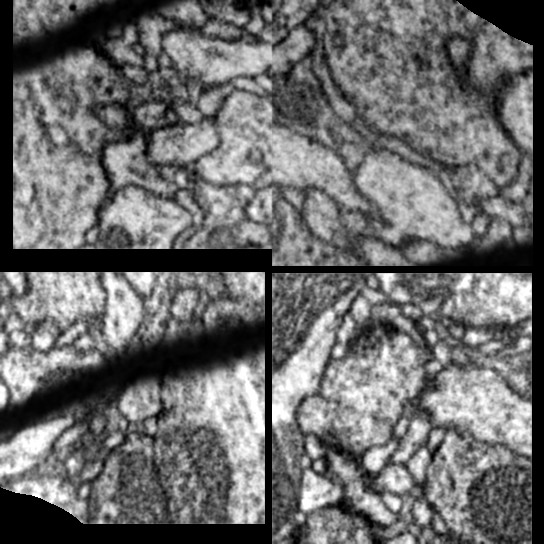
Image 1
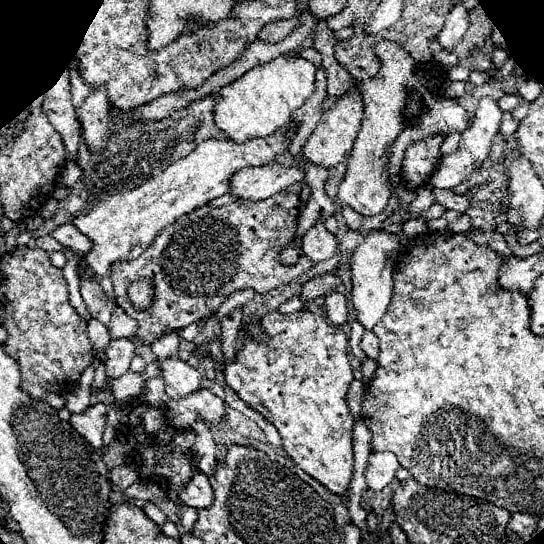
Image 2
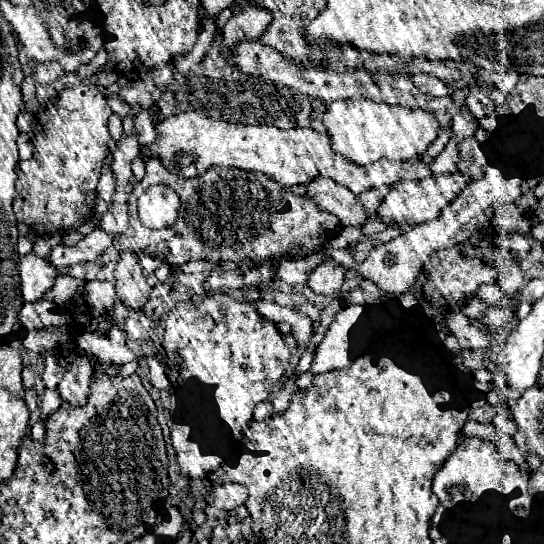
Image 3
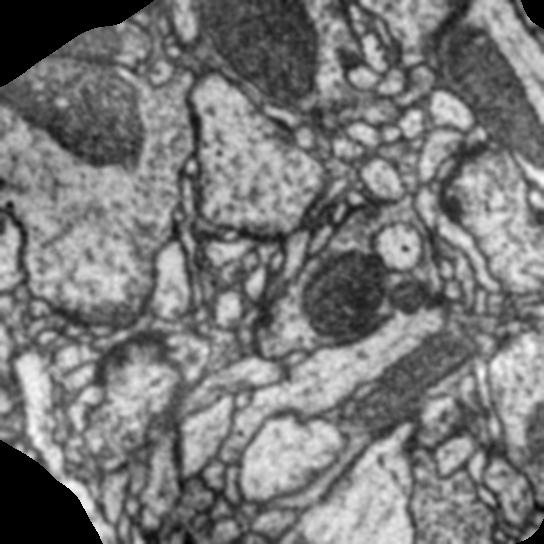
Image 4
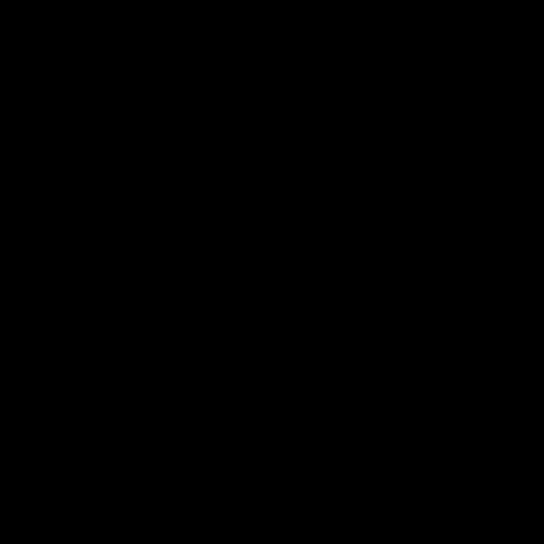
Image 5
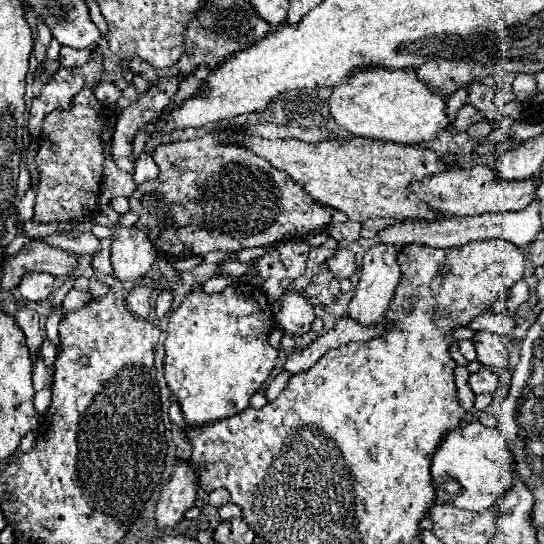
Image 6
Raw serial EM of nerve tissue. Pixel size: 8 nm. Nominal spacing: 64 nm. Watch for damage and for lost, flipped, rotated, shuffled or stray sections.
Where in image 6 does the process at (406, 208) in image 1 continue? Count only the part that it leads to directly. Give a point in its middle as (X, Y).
(384, 104)

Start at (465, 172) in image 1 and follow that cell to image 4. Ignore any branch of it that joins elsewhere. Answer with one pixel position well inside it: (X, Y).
(271, 524)

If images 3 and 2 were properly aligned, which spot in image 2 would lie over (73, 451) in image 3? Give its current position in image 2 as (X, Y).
(230, 536)

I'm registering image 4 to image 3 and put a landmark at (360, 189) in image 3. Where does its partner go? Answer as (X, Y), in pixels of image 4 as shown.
(260, 392)

